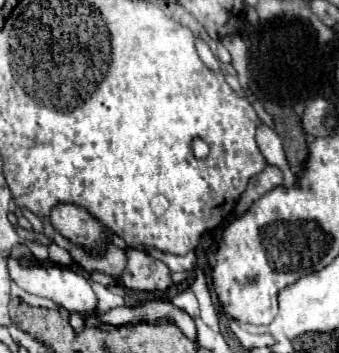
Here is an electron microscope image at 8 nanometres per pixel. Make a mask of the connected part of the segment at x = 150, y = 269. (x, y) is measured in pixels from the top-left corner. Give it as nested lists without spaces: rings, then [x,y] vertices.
[[[116,240],[116,244],[122,250],[126,250],[128,256],[126,270],[120,278],[122,286],[138,292],[156,292],[156,290],[164,292],[166,288],[172,286],[172,272],[164,262],[152,258],[150,254],[128,248],[124,240]]]

